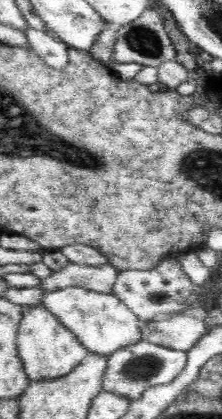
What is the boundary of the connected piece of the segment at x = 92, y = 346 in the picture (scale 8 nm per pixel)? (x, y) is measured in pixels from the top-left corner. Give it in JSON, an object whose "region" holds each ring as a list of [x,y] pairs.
{"region":[[[66,287],[46,292],[42,306],[58,318],[89,352],[109,356],[112,351],[142,341],[139,317],[113,293],[100,293],[84,287]]]}

